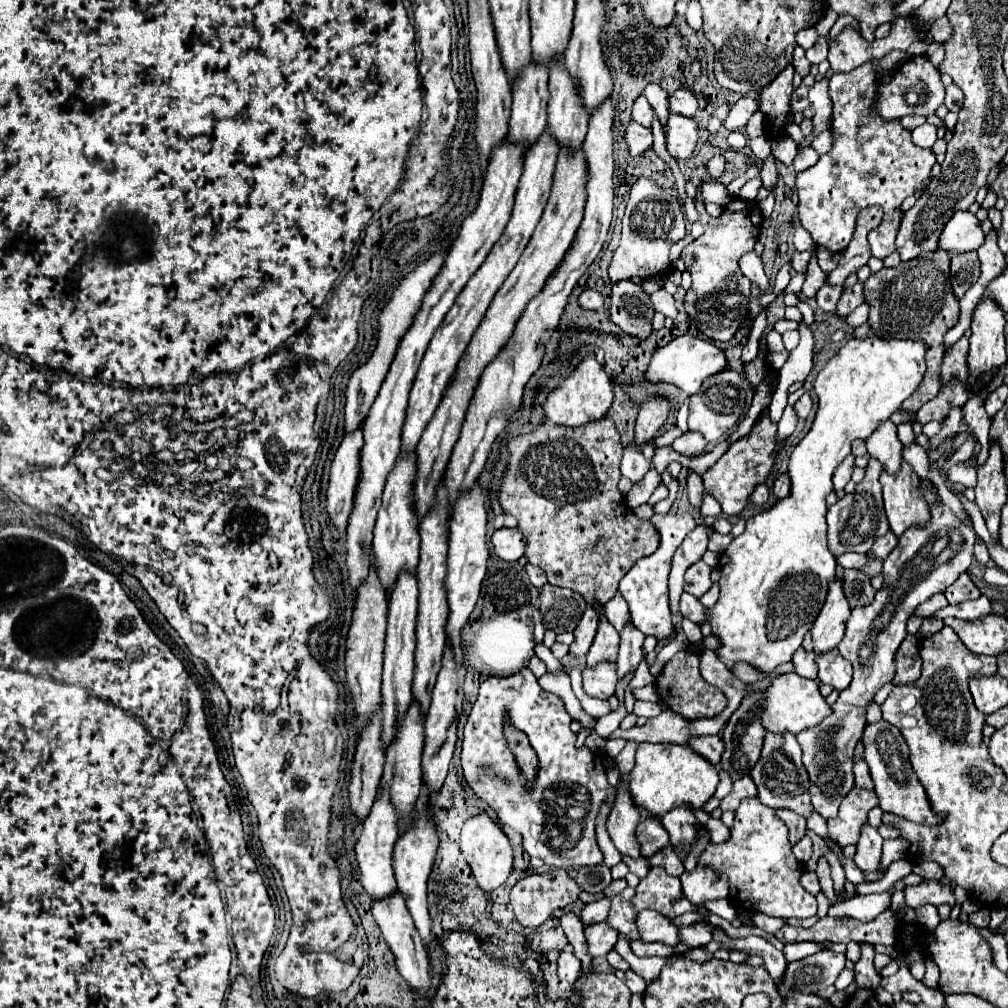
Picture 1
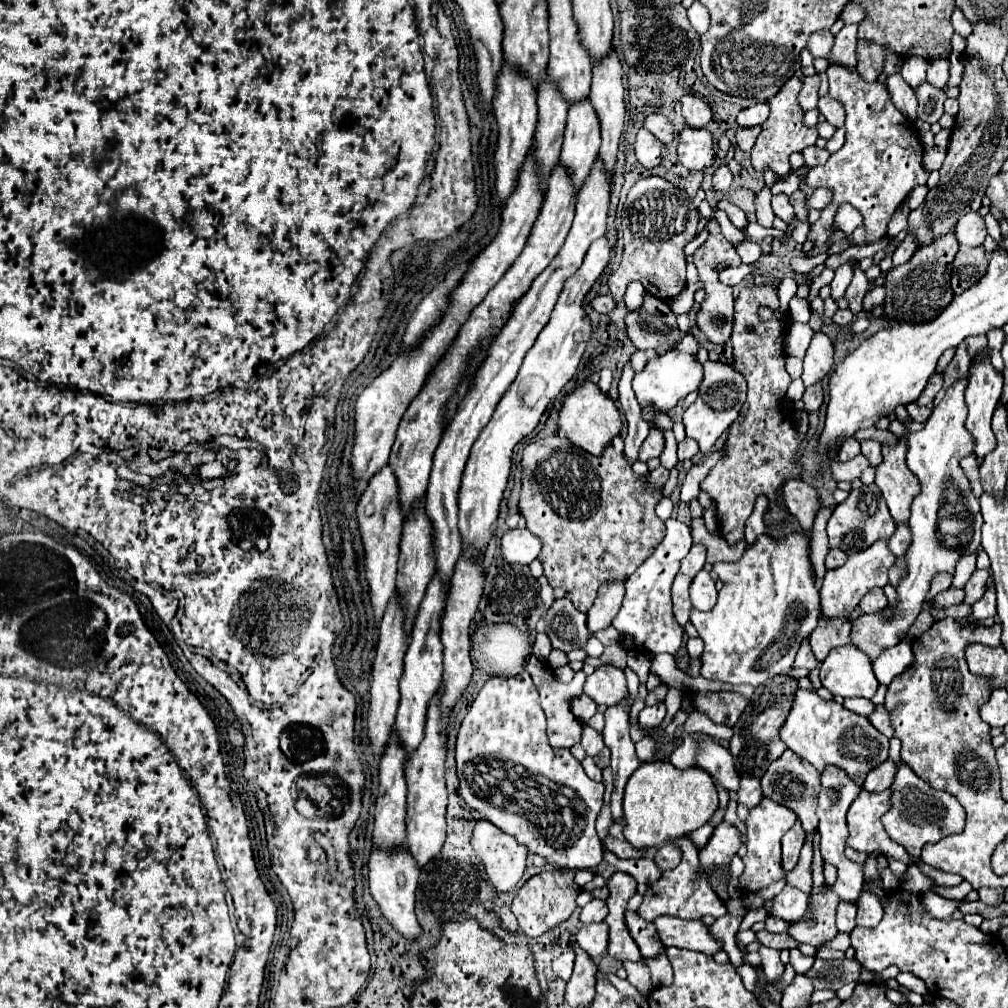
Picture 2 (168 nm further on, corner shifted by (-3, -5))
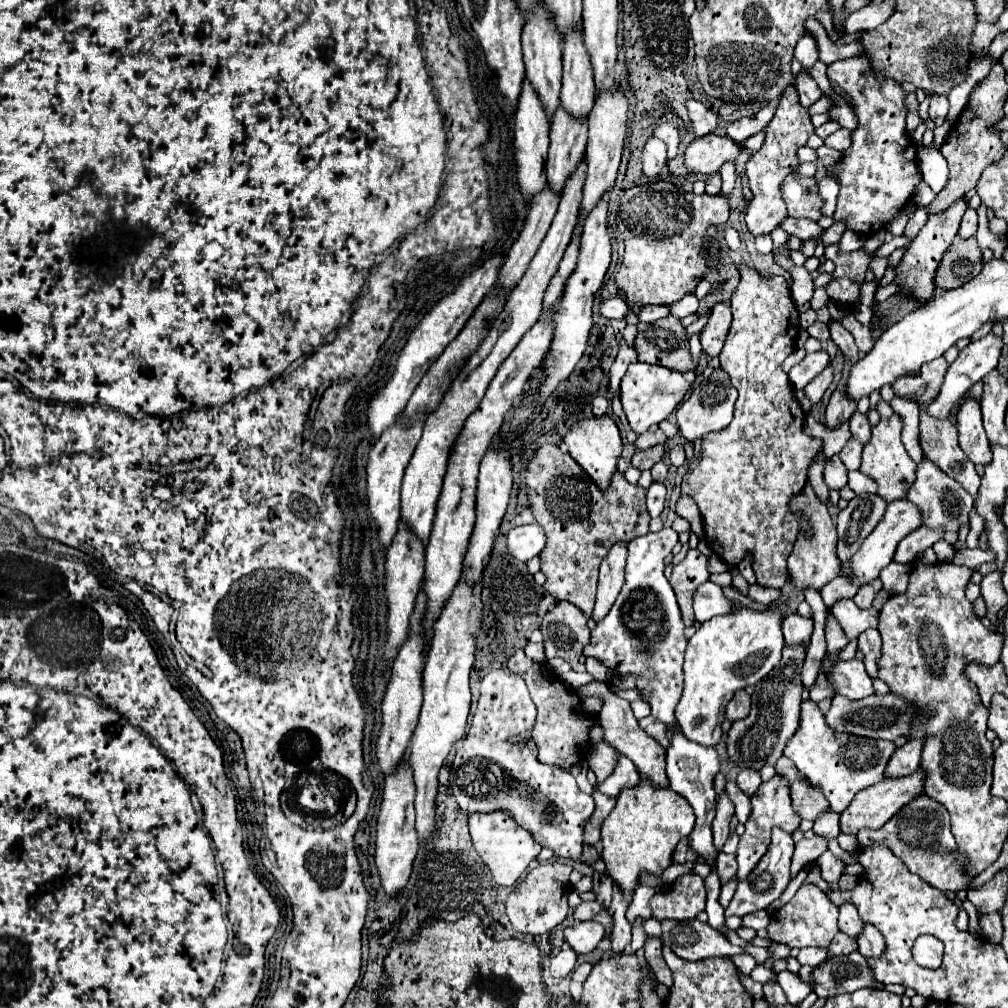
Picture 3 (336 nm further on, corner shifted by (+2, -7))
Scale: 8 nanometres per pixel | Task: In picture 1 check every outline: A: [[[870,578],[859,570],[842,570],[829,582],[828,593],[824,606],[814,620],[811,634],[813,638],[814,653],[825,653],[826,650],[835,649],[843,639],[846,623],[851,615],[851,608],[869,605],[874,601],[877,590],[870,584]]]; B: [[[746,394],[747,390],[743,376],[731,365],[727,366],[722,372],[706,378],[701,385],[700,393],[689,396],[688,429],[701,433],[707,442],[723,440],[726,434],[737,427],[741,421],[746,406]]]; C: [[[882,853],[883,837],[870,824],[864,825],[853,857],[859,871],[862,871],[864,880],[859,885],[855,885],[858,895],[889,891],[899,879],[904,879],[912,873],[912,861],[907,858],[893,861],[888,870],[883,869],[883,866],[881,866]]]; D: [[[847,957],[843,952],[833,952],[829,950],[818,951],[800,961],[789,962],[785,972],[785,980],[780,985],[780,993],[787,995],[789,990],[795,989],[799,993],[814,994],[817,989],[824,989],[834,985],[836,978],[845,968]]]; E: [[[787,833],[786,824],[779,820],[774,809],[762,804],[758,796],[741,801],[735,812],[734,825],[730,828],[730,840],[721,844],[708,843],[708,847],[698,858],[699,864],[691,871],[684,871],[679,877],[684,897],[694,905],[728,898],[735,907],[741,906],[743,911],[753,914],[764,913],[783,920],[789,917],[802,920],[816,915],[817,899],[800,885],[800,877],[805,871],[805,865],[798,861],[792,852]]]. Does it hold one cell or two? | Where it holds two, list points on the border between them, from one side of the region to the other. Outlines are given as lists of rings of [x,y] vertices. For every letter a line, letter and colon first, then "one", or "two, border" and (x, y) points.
A: two, border (841, 571), (841, 585), (850, 608)
B: one
C: two, border (885, 870), (884, 875), (879, 880), (864, 881)
D: one
E: two, border (699, 864), (707, 864), (727, 877), (728, 897)

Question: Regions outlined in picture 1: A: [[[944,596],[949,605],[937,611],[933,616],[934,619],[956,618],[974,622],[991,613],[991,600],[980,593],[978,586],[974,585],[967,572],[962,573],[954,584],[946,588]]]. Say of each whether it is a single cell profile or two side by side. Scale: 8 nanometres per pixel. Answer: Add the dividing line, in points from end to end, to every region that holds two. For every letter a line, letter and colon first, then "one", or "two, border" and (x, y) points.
A: two, border (980, 593), (976, 598), (949, 605)

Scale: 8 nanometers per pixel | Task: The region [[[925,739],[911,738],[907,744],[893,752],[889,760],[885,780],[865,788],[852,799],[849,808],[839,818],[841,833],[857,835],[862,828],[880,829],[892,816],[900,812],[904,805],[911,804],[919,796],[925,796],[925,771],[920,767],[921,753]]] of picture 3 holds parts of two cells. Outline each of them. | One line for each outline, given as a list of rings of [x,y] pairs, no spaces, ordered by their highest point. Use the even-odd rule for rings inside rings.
[[[911,738],[907,744],[900,746],[893,752],[889,760],[885,779],[902,778],[909,776],[920,767],[921,753],[925,739]]]
[[[919,767],[909,776],[881,780],[880,783],[865,788],[852,799],[849,808],[839,818],[841,833],[857,835],[862,828],[880,829],[892,816],[900,812],[904,805],[911,804],[919,796],[925,796],[925,771]]]

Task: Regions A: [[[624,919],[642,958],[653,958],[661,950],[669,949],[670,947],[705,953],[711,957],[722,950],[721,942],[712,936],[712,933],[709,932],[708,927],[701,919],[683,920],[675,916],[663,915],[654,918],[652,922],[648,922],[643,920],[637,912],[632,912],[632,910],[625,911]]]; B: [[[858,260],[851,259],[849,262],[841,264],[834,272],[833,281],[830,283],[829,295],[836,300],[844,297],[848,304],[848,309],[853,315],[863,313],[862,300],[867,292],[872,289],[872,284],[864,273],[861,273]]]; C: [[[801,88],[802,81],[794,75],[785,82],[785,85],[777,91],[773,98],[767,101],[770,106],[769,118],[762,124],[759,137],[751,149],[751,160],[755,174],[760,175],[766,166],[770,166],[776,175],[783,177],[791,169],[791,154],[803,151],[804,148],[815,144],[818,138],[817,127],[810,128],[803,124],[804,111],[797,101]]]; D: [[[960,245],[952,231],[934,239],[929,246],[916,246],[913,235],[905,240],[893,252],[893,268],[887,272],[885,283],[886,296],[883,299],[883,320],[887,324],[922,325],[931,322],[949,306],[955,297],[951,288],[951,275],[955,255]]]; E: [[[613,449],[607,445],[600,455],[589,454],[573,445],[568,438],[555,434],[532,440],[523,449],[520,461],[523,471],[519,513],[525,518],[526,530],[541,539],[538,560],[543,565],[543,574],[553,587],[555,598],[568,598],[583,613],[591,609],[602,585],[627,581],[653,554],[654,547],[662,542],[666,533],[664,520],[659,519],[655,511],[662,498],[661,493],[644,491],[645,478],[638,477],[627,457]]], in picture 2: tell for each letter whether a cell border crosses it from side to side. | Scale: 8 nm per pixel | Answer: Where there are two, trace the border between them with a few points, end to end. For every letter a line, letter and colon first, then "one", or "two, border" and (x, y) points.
A: two, border (652, 922), (656, 929), (657, 938), (664, 948)
B: two, border (850, 260), (854, 266), (853, 275), (844, 291), (844, 296)
C: one
D: two, border (918, 247), (905, 263), (893, 267)
E: one

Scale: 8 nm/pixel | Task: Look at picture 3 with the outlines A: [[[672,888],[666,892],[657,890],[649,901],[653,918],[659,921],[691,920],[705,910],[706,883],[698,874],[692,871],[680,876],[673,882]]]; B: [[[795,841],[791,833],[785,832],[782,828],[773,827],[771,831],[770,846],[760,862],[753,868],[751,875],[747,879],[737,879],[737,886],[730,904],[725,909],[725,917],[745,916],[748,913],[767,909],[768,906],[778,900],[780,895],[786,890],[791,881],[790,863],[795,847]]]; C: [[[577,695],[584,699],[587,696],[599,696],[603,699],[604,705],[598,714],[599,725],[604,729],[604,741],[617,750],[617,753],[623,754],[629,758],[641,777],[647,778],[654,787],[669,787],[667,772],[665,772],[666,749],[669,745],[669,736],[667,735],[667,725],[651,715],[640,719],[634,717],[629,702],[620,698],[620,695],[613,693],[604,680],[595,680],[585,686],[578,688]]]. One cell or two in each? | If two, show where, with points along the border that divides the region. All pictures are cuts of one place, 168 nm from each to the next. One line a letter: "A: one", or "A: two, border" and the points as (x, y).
A: one
B: one
C: two, border (639, 721), (639, 727), (664, 747)

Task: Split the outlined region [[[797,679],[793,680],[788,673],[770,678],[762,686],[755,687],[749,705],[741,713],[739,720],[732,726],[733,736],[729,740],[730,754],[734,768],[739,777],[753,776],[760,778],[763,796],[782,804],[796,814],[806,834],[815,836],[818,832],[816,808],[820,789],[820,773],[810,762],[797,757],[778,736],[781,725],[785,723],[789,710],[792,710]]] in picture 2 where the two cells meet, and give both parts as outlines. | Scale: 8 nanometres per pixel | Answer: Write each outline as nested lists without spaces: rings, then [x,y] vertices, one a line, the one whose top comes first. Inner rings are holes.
[[[783,673],[770,678],[762,686],[755,687],[749,705],[743,710],[736,724],[732,726],[733,736],[728,745],[739,777],[761,778],[769,764],[777,760],[787,749],[787,745],[781,741],[778,733],[787,719],[789,710],[792,710],[795,689],[798,688],[797,682],[797,679],[791,679],[788,673]]]
[[[786,749],[777,760],[769,764],[765,774],[762,774],[760,778],[760,785],[764,797],[773,800],[776,804],[786,806],[796,814],[806,834],[811,834],[811,836],[817,834],[816,808],[820,789],[820,773],[810,765],[810,762],[797,757],[797,754],[793,753],[792,750]]]

